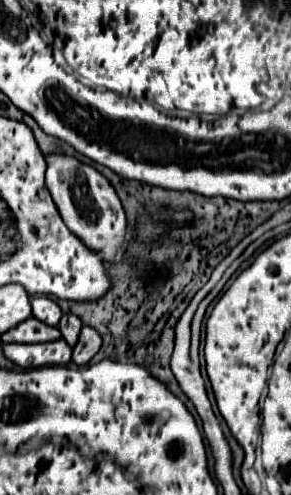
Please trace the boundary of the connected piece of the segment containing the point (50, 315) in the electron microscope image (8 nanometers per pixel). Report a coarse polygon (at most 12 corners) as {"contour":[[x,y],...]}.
{"contour":[[33,297],[33,315],[47,325],[61,319],[59,305],[49,297]]}

